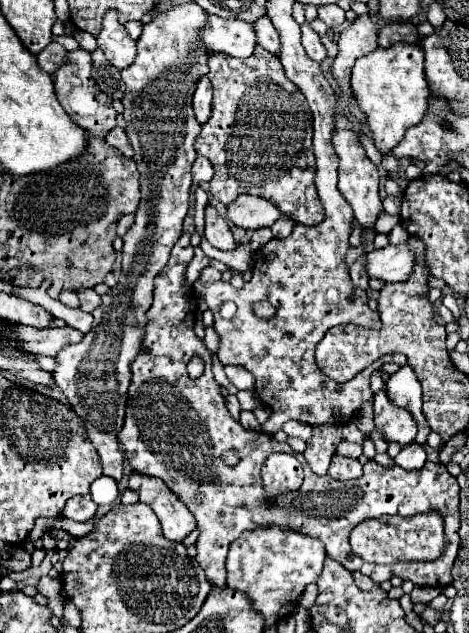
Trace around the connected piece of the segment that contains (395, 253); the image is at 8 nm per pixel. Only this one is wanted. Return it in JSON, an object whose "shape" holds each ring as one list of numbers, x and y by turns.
{"shape":[[408,242,398,246,386,246,382,250,368,252,368,274,382,278,384,282,406,282,414,270,416,256,412,254]]}

